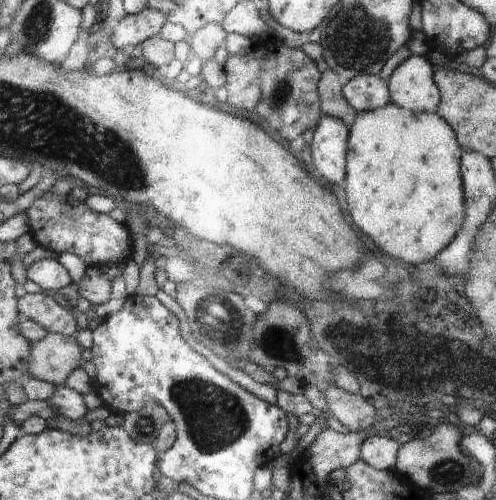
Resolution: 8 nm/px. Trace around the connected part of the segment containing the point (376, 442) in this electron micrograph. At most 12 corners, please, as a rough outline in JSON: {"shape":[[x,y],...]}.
{"shape":[[371,435],[360,458],[377,470],[395,470],[393,437]]}

